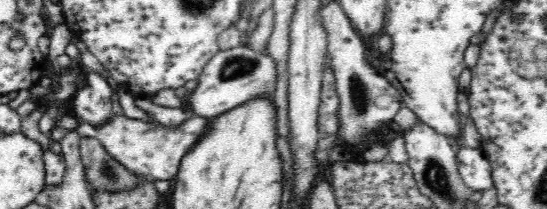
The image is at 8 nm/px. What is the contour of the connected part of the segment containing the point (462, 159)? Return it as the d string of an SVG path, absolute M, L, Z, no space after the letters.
M465 145L456 148L457 167L462 180L472 190L488 190L493 185L493 174L483 150Z

